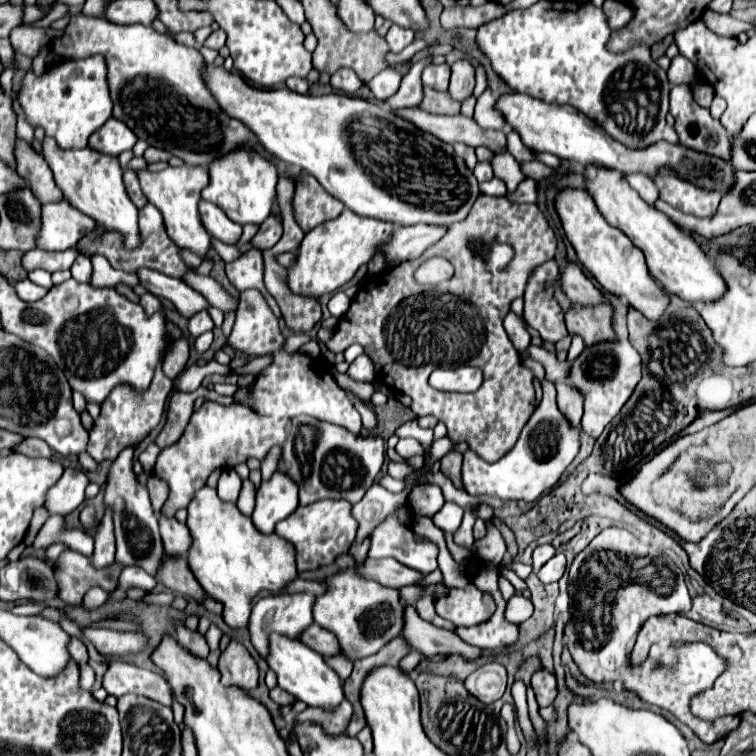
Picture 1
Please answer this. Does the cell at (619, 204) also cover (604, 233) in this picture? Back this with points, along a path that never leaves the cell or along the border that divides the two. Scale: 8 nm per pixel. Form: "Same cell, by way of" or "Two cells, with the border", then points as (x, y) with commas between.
Two cells, with the border (586, 190), (594, 199), (600, 214), (604, 216), (606, 222), (609, 222), (614, 228), (621, 230), (630, 239), (630, 242), (642, 251), (648, 267)

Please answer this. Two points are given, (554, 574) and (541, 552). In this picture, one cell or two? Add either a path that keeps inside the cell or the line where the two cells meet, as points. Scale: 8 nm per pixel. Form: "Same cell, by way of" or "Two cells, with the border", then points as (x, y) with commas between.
Two cells, with the border (536, 572), (544, 564), (546, 564), (546, 562), (548, 562), (550, 558), (553, 558), (558, 550)

